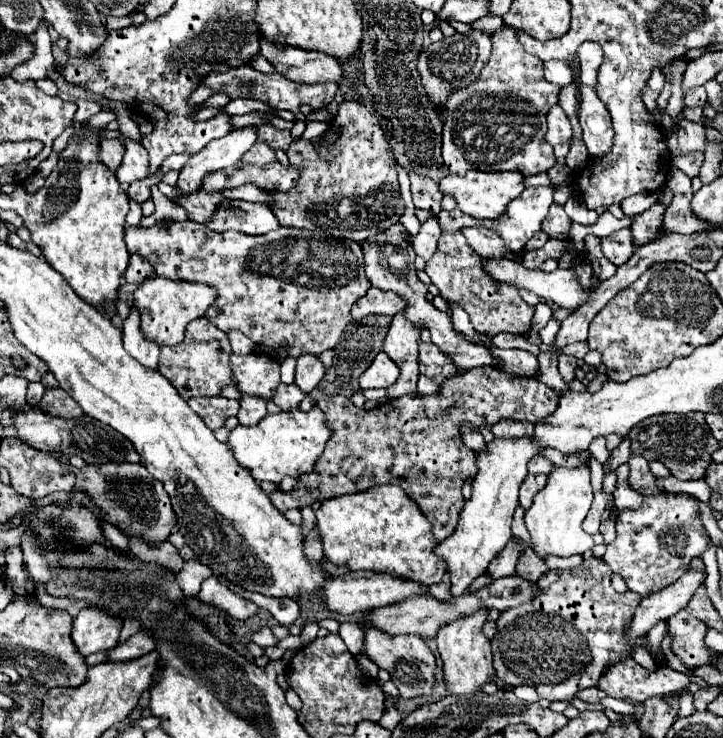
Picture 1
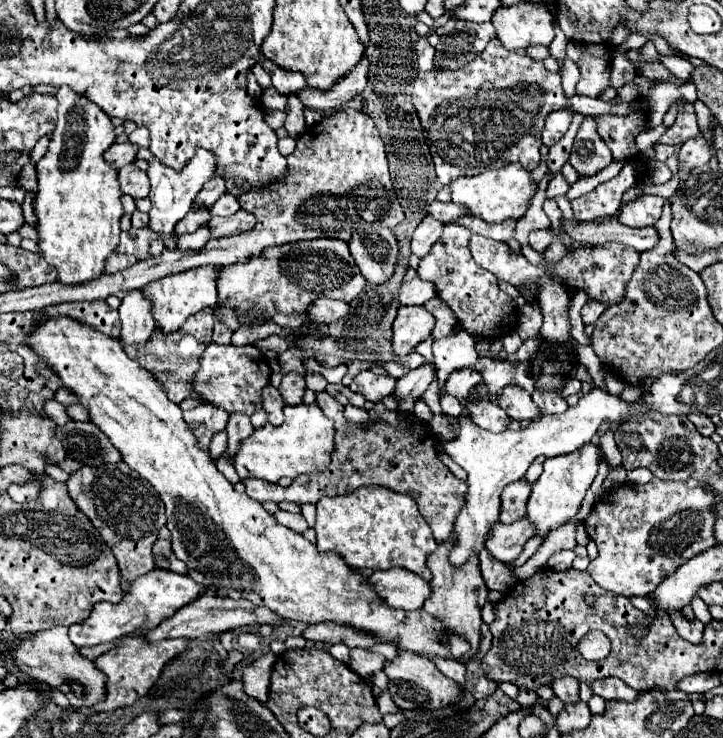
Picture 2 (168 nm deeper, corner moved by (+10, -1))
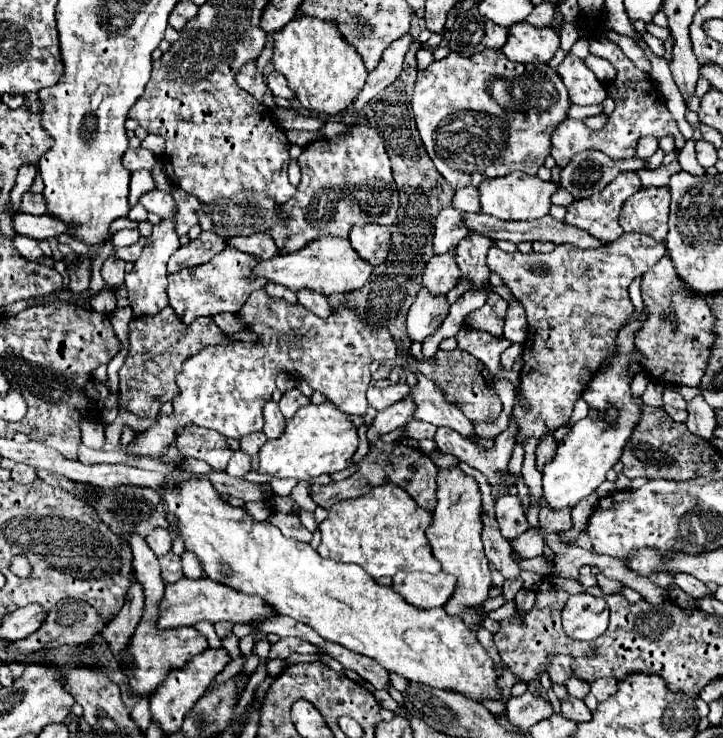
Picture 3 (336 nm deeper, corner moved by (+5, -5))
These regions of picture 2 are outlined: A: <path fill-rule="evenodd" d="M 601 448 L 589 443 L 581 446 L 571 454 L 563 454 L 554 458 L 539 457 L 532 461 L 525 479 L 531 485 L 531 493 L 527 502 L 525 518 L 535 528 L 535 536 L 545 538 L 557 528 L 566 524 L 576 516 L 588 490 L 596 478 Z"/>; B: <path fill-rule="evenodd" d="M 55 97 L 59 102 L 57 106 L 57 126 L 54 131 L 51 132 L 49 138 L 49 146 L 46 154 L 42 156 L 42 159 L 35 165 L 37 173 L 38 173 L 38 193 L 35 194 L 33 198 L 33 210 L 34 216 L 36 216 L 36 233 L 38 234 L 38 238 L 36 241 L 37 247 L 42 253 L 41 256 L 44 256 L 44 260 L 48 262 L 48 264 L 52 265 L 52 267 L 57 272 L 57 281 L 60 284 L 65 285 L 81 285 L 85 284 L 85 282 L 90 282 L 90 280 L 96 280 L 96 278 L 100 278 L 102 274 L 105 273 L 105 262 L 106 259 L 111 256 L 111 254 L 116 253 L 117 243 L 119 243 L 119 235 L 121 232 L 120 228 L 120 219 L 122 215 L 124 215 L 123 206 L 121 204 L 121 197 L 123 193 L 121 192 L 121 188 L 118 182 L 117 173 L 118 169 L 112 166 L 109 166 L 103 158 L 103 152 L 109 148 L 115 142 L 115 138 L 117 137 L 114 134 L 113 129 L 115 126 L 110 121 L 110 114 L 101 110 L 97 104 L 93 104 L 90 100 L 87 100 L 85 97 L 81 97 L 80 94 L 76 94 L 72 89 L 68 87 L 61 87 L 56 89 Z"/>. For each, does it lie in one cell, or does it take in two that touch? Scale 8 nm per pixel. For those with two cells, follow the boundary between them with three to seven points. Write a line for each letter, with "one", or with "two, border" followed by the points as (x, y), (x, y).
A: two, border (547, 459), (542, 464), (541, 474), (532, 485)
B: one

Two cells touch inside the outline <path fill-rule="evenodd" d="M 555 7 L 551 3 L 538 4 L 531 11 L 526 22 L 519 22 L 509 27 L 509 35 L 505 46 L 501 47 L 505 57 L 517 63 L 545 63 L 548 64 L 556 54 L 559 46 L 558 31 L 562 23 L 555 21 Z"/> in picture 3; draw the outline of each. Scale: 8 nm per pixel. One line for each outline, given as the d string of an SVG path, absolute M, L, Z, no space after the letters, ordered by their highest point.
M549 2L538 4L531 11L526 21L530 26L548 27L559 31L562 23L555 21L555 11L555 7Z
M519 22L509 27L507 42L501 50L512 62L548 64L560 47L559 38L557 29Z

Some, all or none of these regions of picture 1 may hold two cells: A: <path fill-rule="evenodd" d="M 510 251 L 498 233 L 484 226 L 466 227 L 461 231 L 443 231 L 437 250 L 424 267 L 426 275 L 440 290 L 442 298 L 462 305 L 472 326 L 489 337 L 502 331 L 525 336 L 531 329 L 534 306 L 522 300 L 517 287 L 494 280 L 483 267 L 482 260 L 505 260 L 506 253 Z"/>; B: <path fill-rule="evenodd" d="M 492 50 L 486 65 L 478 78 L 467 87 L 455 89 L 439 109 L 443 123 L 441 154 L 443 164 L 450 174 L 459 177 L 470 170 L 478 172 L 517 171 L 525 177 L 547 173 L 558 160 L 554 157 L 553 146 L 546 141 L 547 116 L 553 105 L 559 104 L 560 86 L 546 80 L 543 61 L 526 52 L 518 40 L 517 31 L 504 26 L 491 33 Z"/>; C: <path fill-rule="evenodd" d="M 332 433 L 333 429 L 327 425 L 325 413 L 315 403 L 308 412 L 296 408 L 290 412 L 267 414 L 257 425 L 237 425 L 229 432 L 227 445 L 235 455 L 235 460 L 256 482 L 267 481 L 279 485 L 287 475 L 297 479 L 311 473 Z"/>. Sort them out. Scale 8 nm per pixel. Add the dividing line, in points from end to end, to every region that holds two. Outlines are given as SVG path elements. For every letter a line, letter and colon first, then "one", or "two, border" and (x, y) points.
A: two, border (461, 231), (466, 243), (482, 259)
B: one
C: one

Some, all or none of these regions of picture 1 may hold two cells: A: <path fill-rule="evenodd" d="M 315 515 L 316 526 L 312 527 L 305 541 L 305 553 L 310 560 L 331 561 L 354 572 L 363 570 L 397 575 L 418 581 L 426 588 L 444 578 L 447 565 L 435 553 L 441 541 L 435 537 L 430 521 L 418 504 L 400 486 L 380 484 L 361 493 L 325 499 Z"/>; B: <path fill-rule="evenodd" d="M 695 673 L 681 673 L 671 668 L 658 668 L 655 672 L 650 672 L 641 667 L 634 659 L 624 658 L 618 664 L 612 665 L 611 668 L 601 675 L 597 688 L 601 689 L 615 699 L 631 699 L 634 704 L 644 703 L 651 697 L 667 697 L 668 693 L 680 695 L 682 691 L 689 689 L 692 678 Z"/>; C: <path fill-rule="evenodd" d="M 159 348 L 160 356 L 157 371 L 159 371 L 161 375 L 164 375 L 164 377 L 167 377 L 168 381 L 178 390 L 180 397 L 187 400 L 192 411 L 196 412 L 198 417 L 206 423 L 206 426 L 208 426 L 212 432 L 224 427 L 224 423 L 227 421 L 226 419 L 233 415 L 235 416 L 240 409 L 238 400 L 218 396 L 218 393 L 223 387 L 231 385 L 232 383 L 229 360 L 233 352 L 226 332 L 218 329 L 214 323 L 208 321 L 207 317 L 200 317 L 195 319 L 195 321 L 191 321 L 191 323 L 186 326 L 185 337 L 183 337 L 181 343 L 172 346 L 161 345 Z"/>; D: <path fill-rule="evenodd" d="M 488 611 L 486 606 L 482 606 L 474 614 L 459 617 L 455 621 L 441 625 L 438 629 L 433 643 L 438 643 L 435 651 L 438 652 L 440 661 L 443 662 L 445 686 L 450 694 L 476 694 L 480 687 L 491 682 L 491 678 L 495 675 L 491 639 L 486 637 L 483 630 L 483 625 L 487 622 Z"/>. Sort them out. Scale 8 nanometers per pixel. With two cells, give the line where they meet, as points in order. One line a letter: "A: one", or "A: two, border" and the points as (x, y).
A: two, border (316, 525), (321, 542), (324, 559)
B: one
C: two, border (217, 396), (193, 396), (187, 400)
D: one

